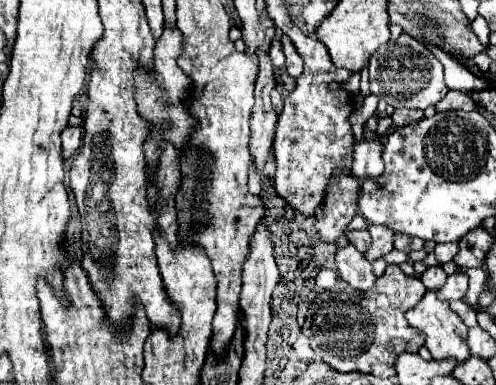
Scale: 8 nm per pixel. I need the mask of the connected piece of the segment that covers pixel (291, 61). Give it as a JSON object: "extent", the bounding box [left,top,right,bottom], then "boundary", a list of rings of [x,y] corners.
{"extent":[281,34,303,78],"boundary":[[[285,34],[281,36],[281,44],[283,44],[285,58],[287,58],[287,62],[285,62],[285,70],[289,72],[289,76],[297,78],[297,76],[303,72],[303,60],[301,60],[301,56],[299,56],[297,50],[295,50],[295,46],[291,44],[291,40],[289,40]]]}

